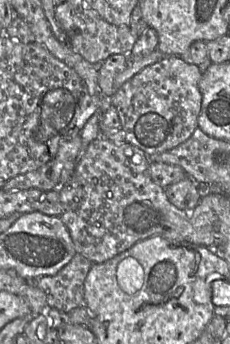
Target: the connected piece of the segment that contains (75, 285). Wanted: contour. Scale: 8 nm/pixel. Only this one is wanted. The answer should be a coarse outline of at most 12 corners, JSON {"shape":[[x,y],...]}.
{"shape":[[80,253],[54,276],[35,280],[48,308],[85,306],[92,262]]}

